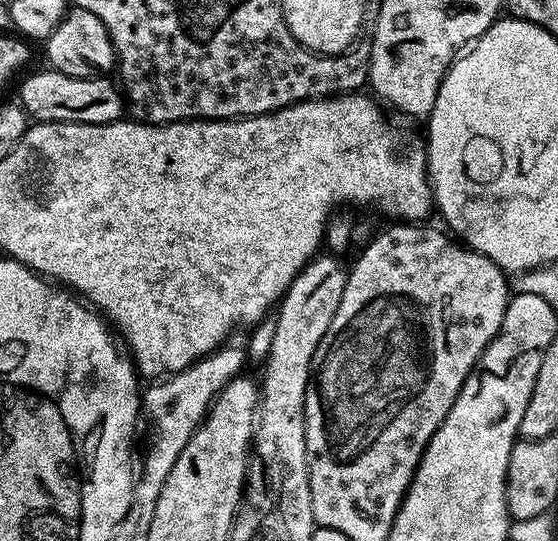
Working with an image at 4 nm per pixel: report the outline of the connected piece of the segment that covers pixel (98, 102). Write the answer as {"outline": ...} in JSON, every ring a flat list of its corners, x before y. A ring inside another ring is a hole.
{"outline":[[45,72,34,73,22,81,20,104,35,122,78,121,81,125,107,125,123,120,122,91,109,76,69,77,63,73]]}

